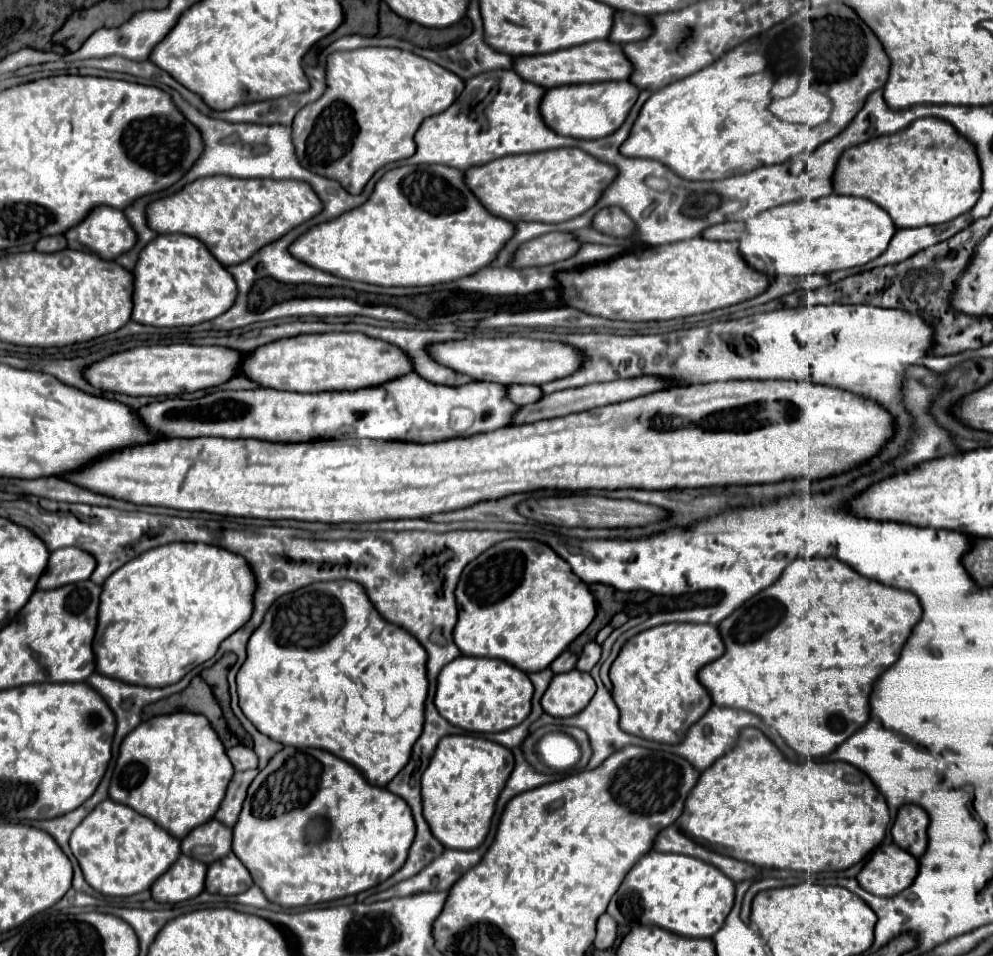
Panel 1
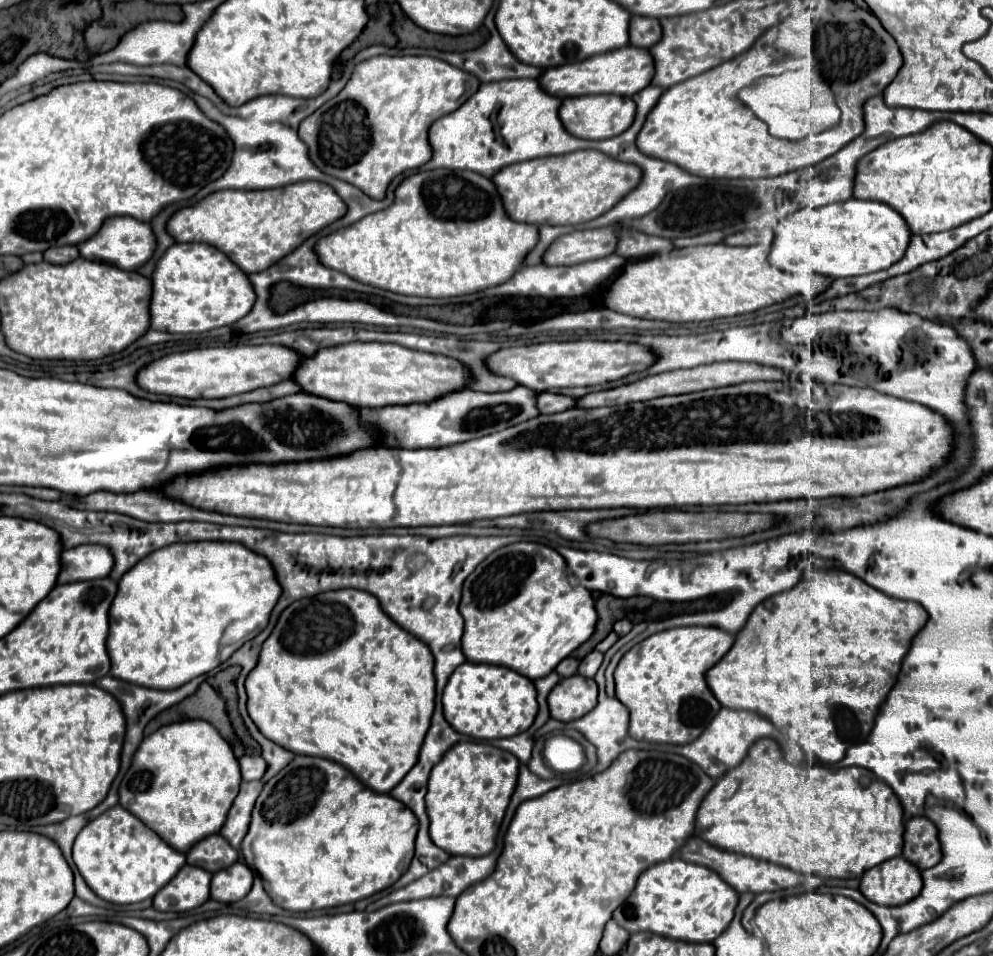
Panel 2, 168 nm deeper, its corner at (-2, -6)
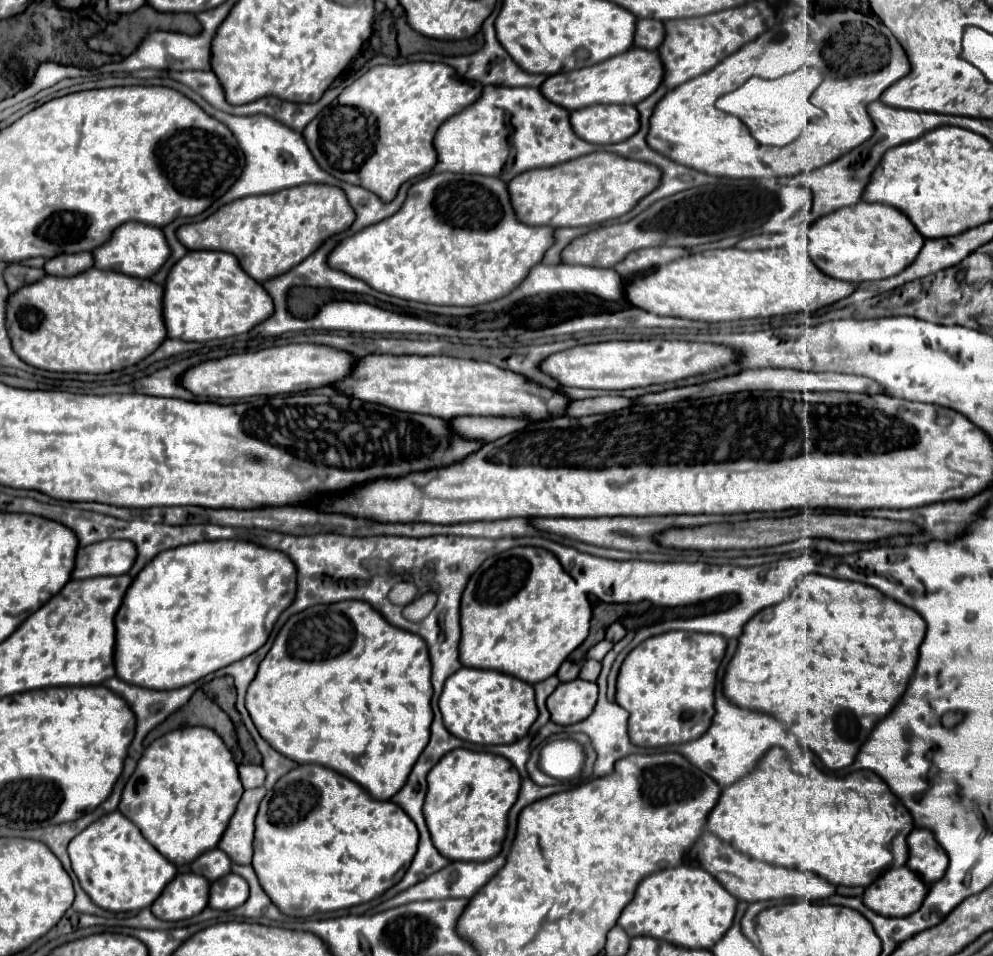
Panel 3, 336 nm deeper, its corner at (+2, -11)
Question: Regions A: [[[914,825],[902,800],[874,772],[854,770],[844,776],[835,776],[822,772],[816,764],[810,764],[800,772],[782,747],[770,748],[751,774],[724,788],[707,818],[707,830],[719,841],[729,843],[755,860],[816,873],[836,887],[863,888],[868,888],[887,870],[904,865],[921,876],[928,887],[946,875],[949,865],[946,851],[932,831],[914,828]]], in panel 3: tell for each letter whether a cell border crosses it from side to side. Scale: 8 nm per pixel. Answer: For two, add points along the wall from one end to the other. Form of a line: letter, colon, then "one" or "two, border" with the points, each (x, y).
A: two, border (913, 827), (906, 838), (908, 846), (906, 864)

